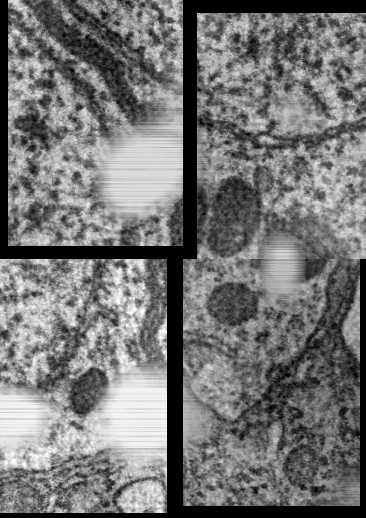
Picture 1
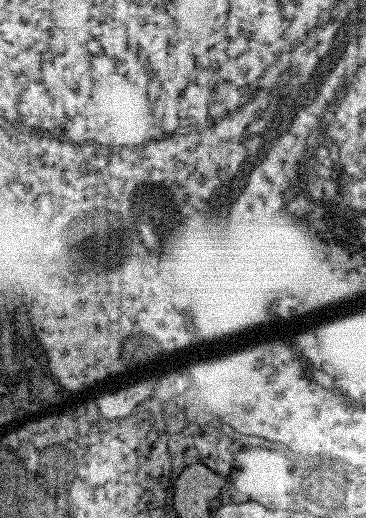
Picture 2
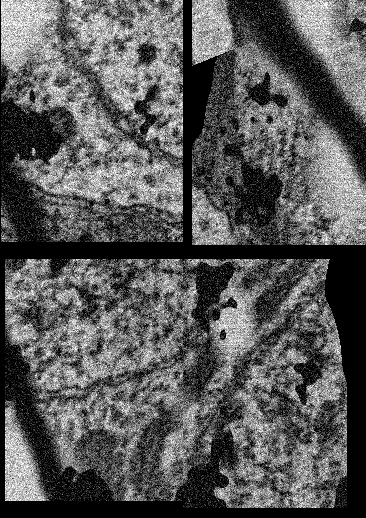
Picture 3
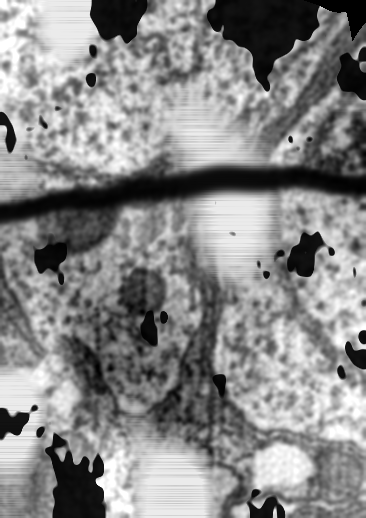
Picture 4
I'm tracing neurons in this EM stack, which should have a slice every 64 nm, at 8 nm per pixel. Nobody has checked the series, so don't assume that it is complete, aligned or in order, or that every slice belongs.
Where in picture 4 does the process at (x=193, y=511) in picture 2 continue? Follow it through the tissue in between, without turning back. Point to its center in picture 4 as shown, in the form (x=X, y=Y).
(x=215, y=485)

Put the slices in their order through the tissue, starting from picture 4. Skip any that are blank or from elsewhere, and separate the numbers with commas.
4, 2, 3, 1

